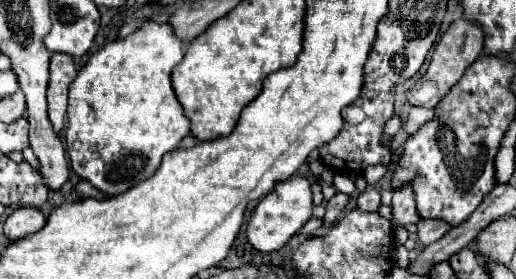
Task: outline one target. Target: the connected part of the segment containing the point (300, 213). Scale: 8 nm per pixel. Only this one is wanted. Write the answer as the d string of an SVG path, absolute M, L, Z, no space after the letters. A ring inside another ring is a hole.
M294 175L286 181L276 183L274 191L270 191L254 209L250 223L248 223L248 241L254 249L270 253L270 251L278 251L280 247L284 247L290 237L312 217L312 185L308 181L308 177L304 175Z

